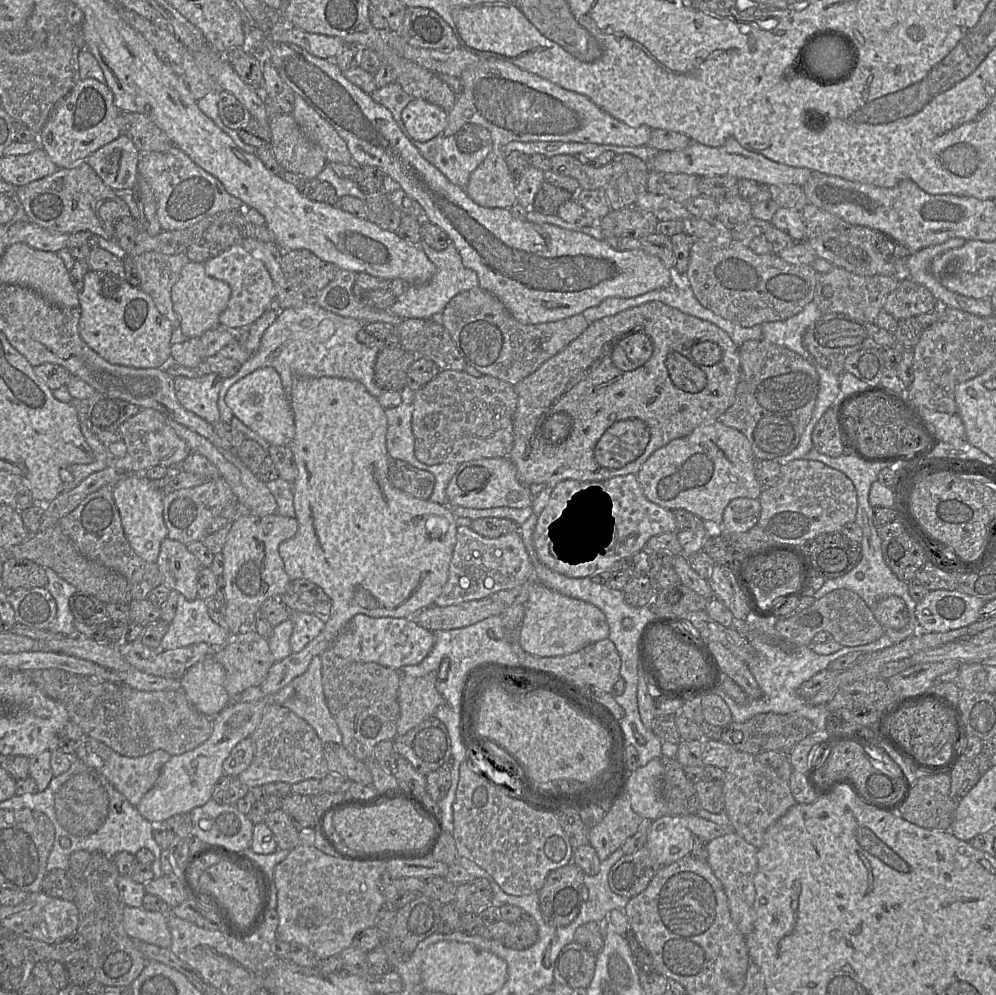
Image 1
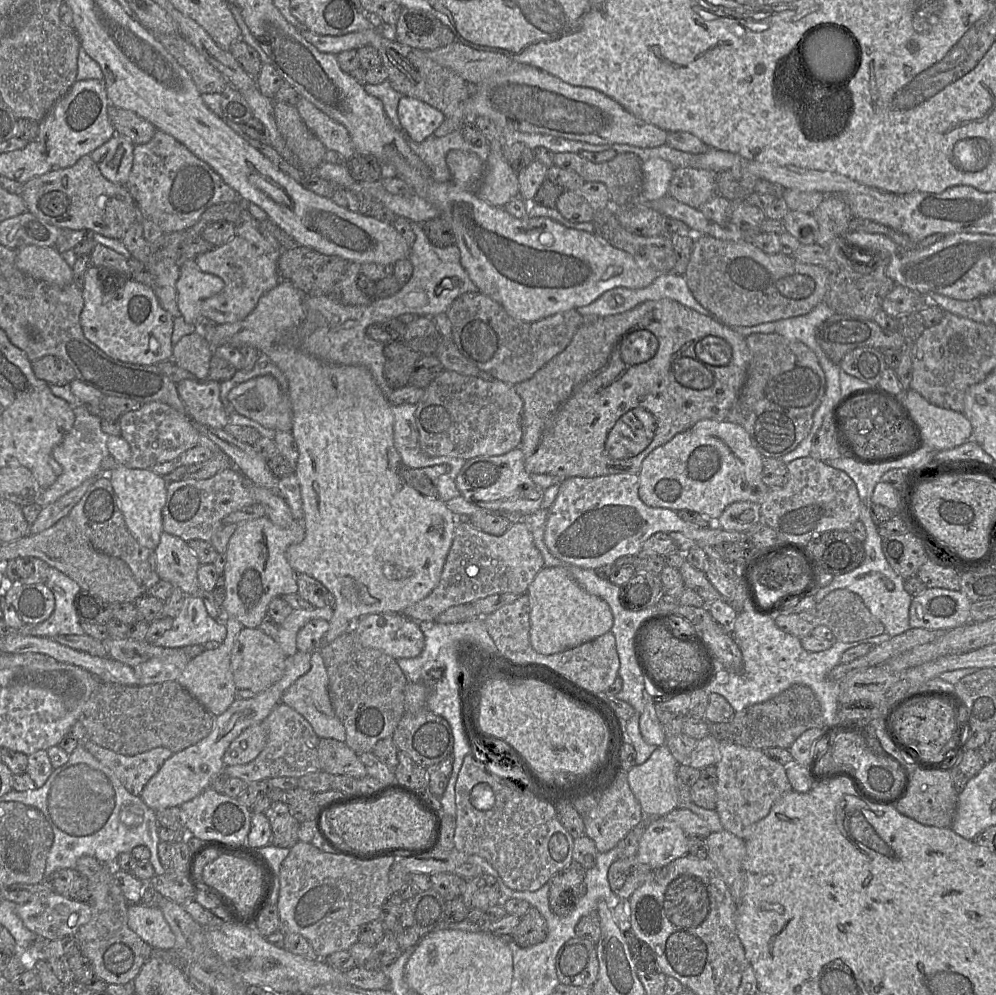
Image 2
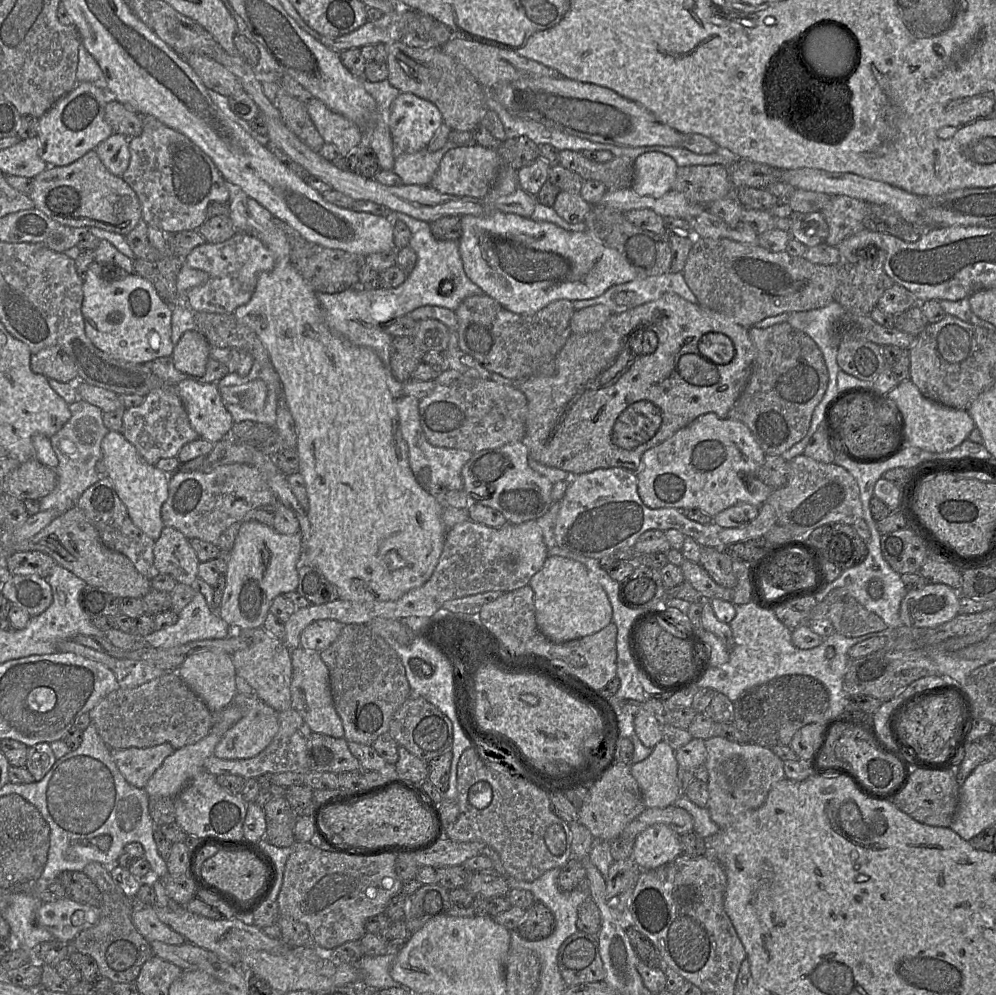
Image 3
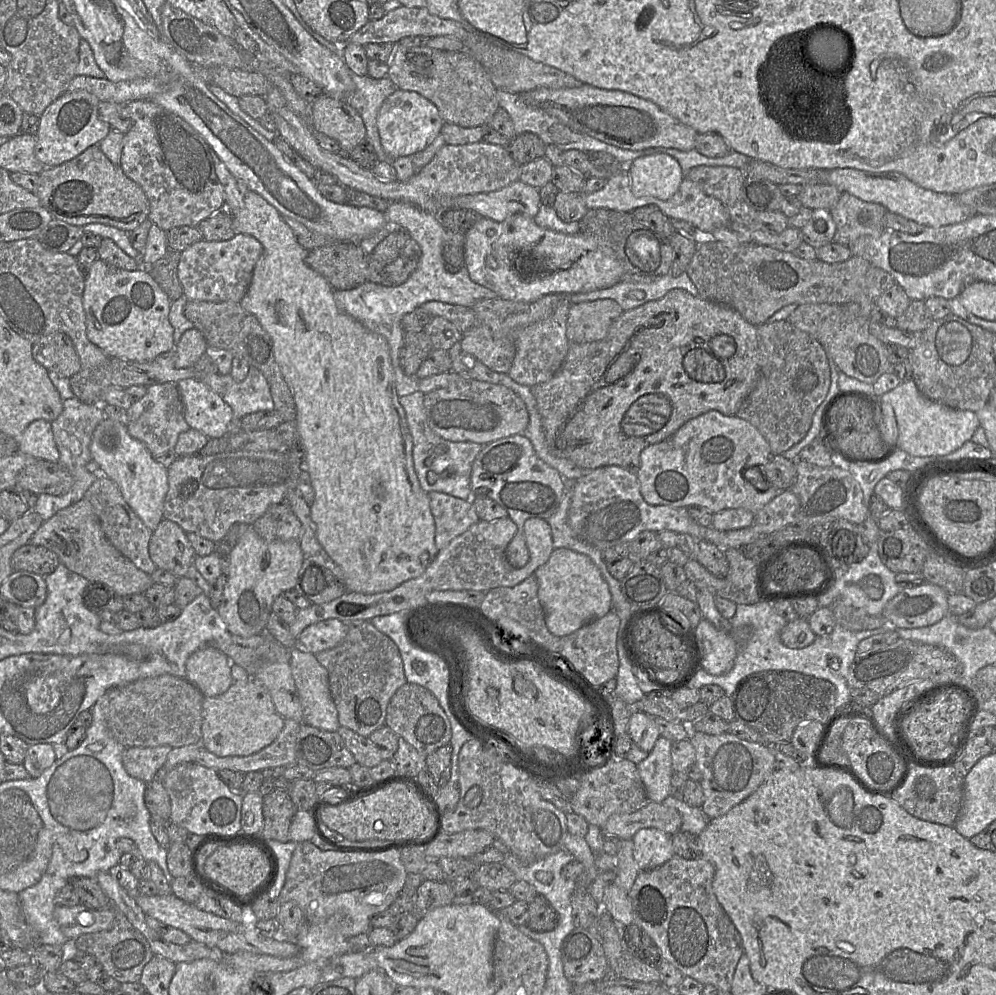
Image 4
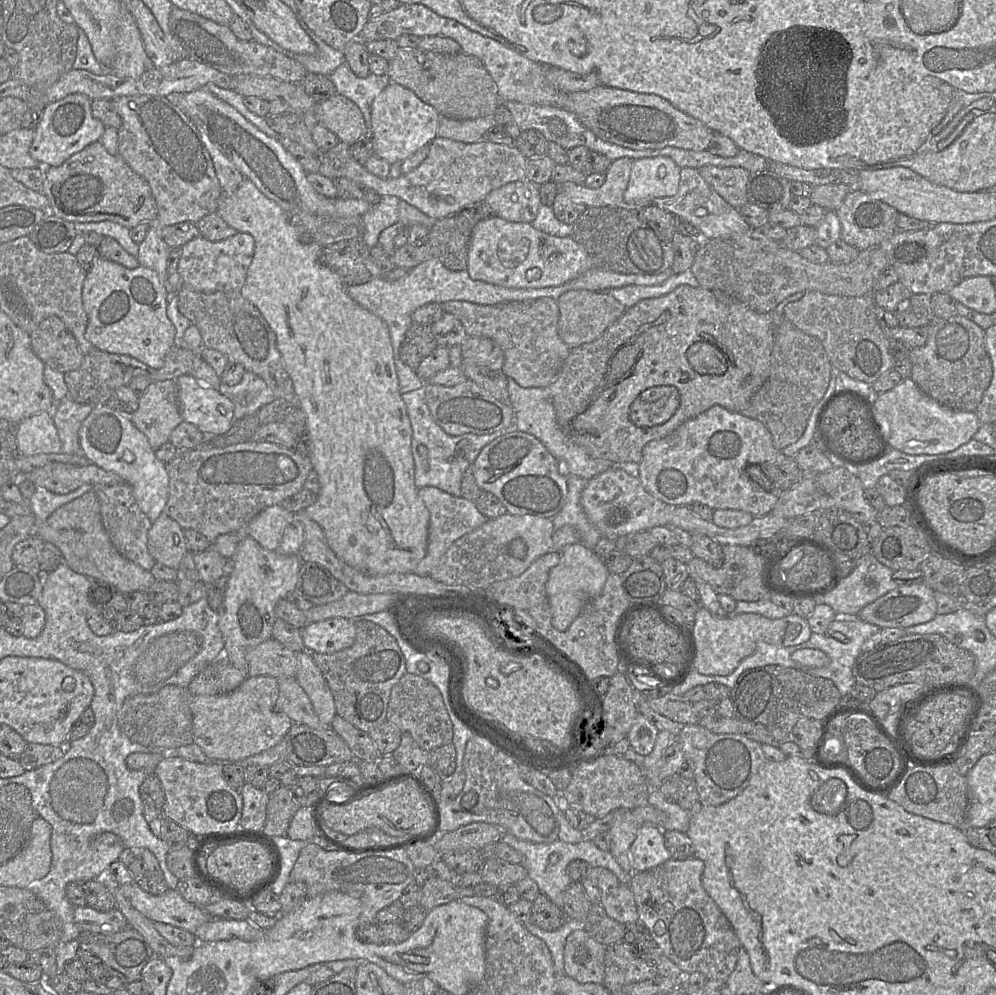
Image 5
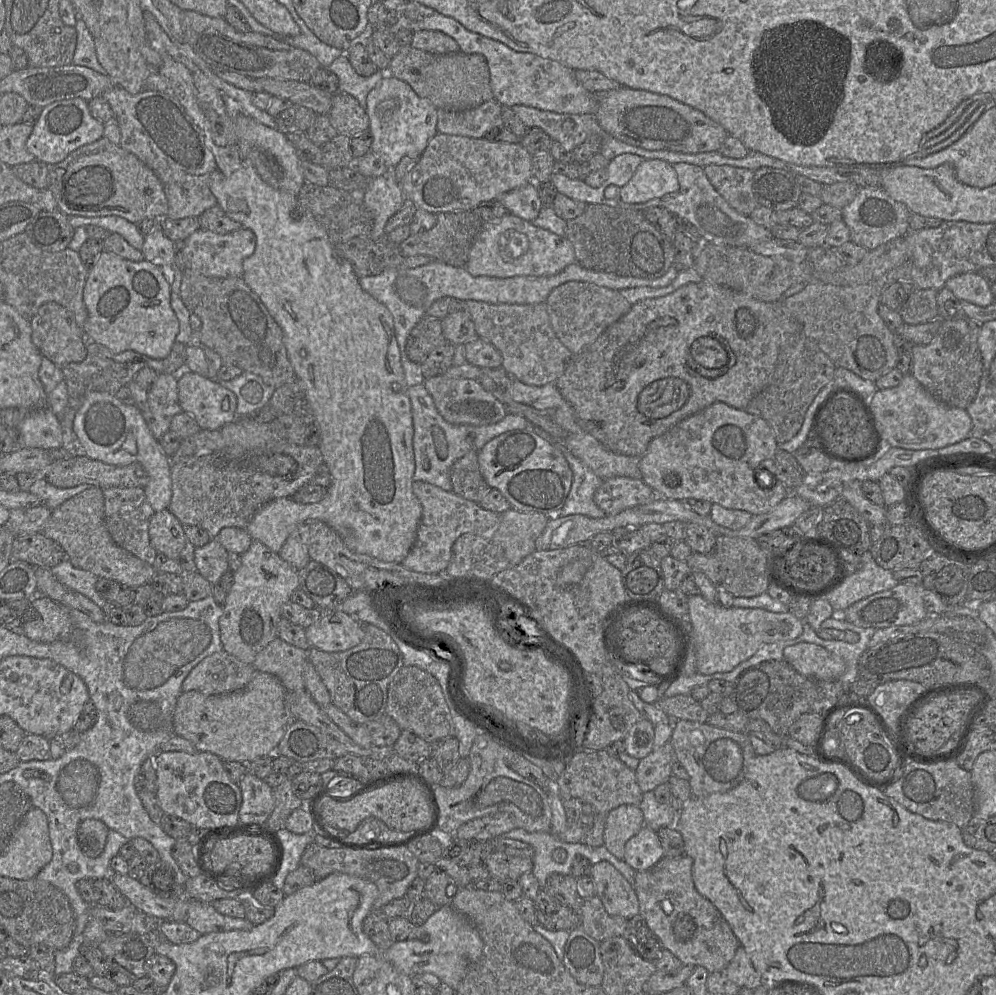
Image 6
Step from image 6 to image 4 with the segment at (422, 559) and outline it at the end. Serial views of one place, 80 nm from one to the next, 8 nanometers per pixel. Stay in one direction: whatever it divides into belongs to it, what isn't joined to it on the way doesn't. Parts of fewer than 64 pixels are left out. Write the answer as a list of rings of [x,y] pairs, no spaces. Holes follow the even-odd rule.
[[[437,491],[429,492],[428,496],[435,521],[435,545],[438,551],[480,521],[472,501]]]

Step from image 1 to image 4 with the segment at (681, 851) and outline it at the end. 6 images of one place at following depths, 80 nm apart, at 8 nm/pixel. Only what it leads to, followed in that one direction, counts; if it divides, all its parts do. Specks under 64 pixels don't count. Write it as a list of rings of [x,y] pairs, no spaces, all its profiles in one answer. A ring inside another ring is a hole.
[[[657,828],[636,832],[632,838],[633,856],[640,871],[655,869],[675,855],[671,836]]]

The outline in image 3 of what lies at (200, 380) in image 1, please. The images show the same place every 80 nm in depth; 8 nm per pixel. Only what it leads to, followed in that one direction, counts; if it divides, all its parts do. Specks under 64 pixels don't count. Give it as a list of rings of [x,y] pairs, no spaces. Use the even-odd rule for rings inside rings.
[[[183,380],[176,385],[191,427],[200,438],[217,443],[230,436],[234,424],[217,383]]]

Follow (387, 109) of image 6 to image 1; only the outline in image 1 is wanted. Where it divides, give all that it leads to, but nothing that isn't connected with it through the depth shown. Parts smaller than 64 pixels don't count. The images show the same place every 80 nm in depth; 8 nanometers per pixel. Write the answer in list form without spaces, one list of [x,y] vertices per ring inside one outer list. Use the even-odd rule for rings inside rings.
[[[413,98],[401,113],[401,120],[413,139],[426,142],[442,135],[448,112],[421,98]]]

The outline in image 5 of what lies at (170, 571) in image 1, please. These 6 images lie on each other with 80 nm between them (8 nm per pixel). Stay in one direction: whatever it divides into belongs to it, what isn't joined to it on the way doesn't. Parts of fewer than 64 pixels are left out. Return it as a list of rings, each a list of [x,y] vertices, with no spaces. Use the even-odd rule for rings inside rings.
[[[164,511],[152,522],[148,531],[148,551],[156,562],[179,570],[188,544],[184,529]]]

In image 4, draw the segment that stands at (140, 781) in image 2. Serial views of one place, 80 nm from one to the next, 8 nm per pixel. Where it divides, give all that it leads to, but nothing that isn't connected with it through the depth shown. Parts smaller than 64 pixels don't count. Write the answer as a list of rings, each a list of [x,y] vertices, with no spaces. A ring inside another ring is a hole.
[[[130,747],[126,748],[122,763],[129,776],[149,783],[163,767],[171,747]]]

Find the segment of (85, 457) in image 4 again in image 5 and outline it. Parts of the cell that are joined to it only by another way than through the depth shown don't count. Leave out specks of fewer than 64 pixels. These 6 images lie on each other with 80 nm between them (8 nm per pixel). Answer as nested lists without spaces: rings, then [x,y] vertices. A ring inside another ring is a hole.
[[[69,396],[55,403],[52,418],[62,443],[61,452],[81,453],[78,432],[93,407],[94,405],[77,403]],[[84,484],[67,494],[55,494],[45,488],[36,487],[34,494],[28,500],[28,507],[38,523],[44,522],[55,510],[66,503],[80,497],[91,490],[93,486]]]

